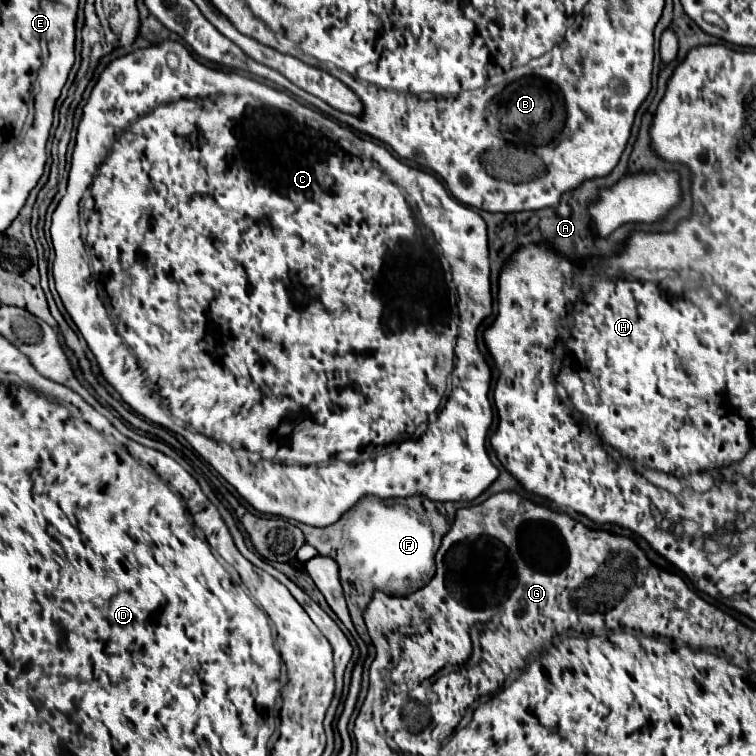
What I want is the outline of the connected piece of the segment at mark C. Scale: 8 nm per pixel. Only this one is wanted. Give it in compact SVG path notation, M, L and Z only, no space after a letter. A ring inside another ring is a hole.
M163 40L163 42L159 42L159 44L153 44L153 46L147 46L147 48L139 48L139 50L133 50L133 52L129 52L129 54L125 54L125 56L121 56L121 58L117 58L117 60L113 60L113 62L109 62L109 64L107 64L107 68L105 68L105 70L103 70L103 72L101 72L101 74L99 74L99 80L97 80L97 84L95 84L95 88L93 88L93 90L91 90L91 96L89 96L89 100L87 100L87 104L85 104L85 108L83 108L83 118L81 118L81 122L79 122L79 125L78 125L78 127L77 127L77 144L75 144L75 150L73 150L73 155L72 155L72 160L71 160L71 169L70 169L70 172L69 172L69 178L68 178L68 184L67 184L67 194L65 194L65 196L63 196L63 198L61 198L61 202L59 202L59 206L57 206L57 210L55 210L55 214L53 214L53 224L51 224L51 240L53 240L53 248L55 248L55 262L53 262L53 278L55 278L55 286L57 286L57 292L59 292L59 296L61 296L61 300L63 300L63 306L65 306L65 310L67 310L67 312L69 312L69 316L71 316L71 320L73 320L73 322L75 322L75 326L77 326L77 328L79 328L79 332L81 332L81 334L83 334L83 338L85 338L85 342L87 342L87 346L89 346L89 348L91 348L91 352L93 352L93 354L95 354L95 358L97 358L97 364L99 364L99 368L101 368L101 374L103 374L103 376L105 376L105 380L107 380L107 382L109 382L109 384L111 384L111 386L113 386L113 388L115 388L115 390L117 390L117 392L119 392L119 394L121 394L121 398L123 398L123 400L125 400L125 402L127 402L127 404L129 404L129 406L131 406L131 408L133 408L133 410L135 410L135 412L139 412L139 414L141 414L141 416L145 416L145 418L149 418L149 420L153 420L153 422L155 422L155 424L161 424L161 426L165 426L165 428L169 428L169 430L173 430L173 432L177 432L177 434L181 434L181 436L183 436L183 438L185 438L185 440L187 440L187 442L189 442L189 444L191 444L191 446L193 446L193 450L195 450L195 452L196 452L196 453L197 453L197 454L199 454L199 456L203 456L203 458L205 458L205 460L207 460L207 462L209 462L209 464L211 464L211 466L213 466L213 468L215 468L215 470L217 470L217 472L219 472L219 474L221 474L221 476L222 476L222 477L223 477L223 478L224 478L224 479L225 479L225 480L226 480L226 481L227 481L227 482L229 482L229 484L231 484L231 486L233 486L233 488L235 488L235 490L237 490L237 492L239 492L239 494L241 494L241 496L243 496L243 498L245 498L245 500L247 500L247 502L249 502L249 504L251 504L251 506L253 506L253 508L255 508L255 510L257 510L257 512L261 512L261 514L273 514L273 516L283 516L283 518L291 518L291 520L299 520L299 522L303 522L303 524L309 524L309 526L331 526L331 524L335 524L335 522L337 522L337 520L339 520L339 518L341 518L341 516L343 516L343 514L345 514L345 512L347 512L347 510L349 510L349 508L351 508L351 506L353 506L353 504L357 504L357 500L359 500L359 498L361 498L361 496L367 496L367 494L373 494L373 496L379 496L379 498L407 498L407 496L415 496L415 494L423 494L423 496L427 496L427 498L431 498L431 500L435 500L435 502L471 502L471 500L475 500L475 498L477 498L477 496L481 496L481 494L483 494L483 492L485 492L485 490L487 490L487 488L489 488L489 486L491 486L491 484L493 484L493 482L495 482L495 480L497 480L497 476L499 476L499 470L497 470L497 468L495 468L495 466L493 466L493 462L491 462L491 460L489 460L489 456L487 456L487 448L485 448L485 438L487 438L487 430L489 430L489 426L491 426L491 420L493 420L493 412L491 412L491 404L489 404L489 384L491 384L491 368L489 368L489 364L487 364L487 362L485 362L485 358L483 358L483 356L481 356L481 352L479 352L479 348L477 348L477 328L479 328L479 324L481 324L481 322L483 322L483 320L485 320L485 318L487 318L487 316L489 316L489 314L491 314L491 308L493 308L493 298L491 298L491 282L489 282L489 248L487 248L487 226L485 226L485 220L483 220L483 218L481 218L481 216L479 216L479 214L477 214L477 212L475 212L475 210L473 210L473 208L469 208L469 206L465 206L465 204L461 204L461 206L455 206L455 202L453 202L453 200L451 200L451 196L449 196L449 192L447 192L447 190L443 190L443 188L445 188L445 186L443 186L443 184L441 184L441 182L439 182L439 180L437 180L437 178L435 178L435 176L431 176L431 174L429 174L429 173L427 173L427 172L423 172L423 170L421 170L421 169L419 169L419 168L415 168L415 167L411 167L411 166L409 166L409 165L408 165L408 164L407 164L407 163L406 163L406 162L405 162L405 161L403 161L403 160L401 160L401 159L400 159L400 160L399 160L399 159L398 159L398 158L397 158L397 157L395 157L395 156L394 156L394 155L393 155L393 154L391 154L391 152L389 152L389 150L387 150L387 148L385 148L385 146L382 146L382 145L381 145L381 144L375 144L375 142L371 142L371 140L361 140L361 138L359 138L359 136L355 136L355 134L353 134L353 130L351 130L351 128L348 128L348 127L347 127L347 126L344 126L344 127L343 127L343 126L342 126L342 125L341 125L341 124L339 124L339 123L338 123L338 122L335 122L335 121L334 121L334 120L332 120L332 119L331 119L331 118L327 118L327 116L325 116L325 114L321 114L321 112L317 112L317 110L313 110L313 108L307 108L307 106L303 106L303 104L301 104L301 102L297 102L297 100L293 100L293 98L291 98L291 96L289 96L289 94L288 94L288 93L286 93L286 94L285 94L285 93L286 93L286 92L279 92L279 90L273 90L273 88L272 88L272 87L269 87L269 86L267 86L267 85L266 85L266 84L264 84L264 83L262 83L262 82L258 82L258 81L256 81L256 80L254 80L254 79L251 79L251 78L247 78L247 77L244 77L244 76L242 76L242 75L240 75L240 74L238 74L238 73L236 73L236 72L227 72L227 71L225 71L225 70L215 70L215 68L209 68L209 66L205 66L205 64L201 64L201 62L199 62L199 60L195 60L195 56L193 56L193 54L191 54L191 52L189 52L189 50L187 50L187 48L185 48L185 46L183 46L183 44L181 44L181 42L173 42L173 40ZM451 274L452 274L452 280L453 280L453 282L455 282L455 286L457 286L457 292L455 292L455 286L453 286L453 282L439 282L439 278L451 278ZM449 374L451 374L451 376L453 376L453 380L451 380L451 382L453 382L453 384L451 384L451 394L449 394L449 400L447 400L447 404L445 404L445 408L443 408L443 410L441 410L441 412L439 412L439 416L437 416L437 420L435 420L435 422L429 422L429 414L431 414L431 412L435 412L435 410L437 410L437 408L439 408L439 402L441 402L441 398L443 398L443 392L445 392L445 388L447 388L447 376L449 376Z

